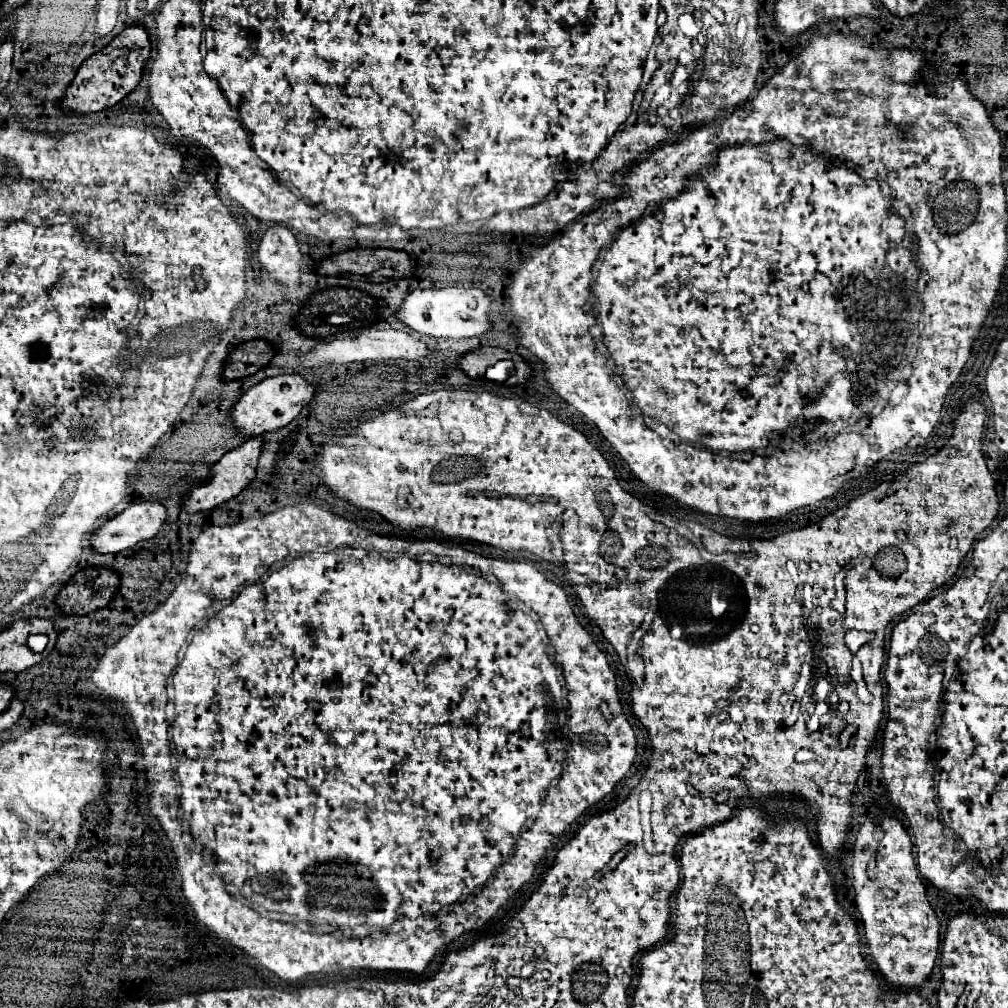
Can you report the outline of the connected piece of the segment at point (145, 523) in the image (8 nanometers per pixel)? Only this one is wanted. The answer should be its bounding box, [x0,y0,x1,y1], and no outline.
[93,502,165,554]

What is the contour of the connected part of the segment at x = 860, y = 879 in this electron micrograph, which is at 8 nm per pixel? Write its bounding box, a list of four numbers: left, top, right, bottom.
[853,818,940,988]

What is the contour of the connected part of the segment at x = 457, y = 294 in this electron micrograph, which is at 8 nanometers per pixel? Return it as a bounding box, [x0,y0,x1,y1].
[395,286,491,340]

